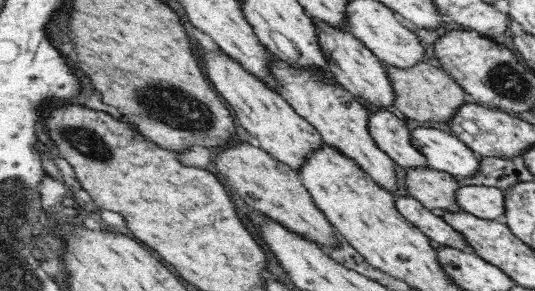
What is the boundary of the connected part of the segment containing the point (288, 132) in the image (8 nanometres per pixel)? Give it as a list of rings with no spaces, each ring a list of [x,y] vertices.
[[[197,44],[198,53],[203,69],[211,83],[215,85],[217,93],[231,105],[238,123],[259,141],[260,148],[269,155],[298,171],[303,162],[308,159],[308,155],[325,144],[321,134],[306,119],[303,119],[303,116],[299,115],[279,93],[265,86],[259,78],[247,72],[235,59],[223,52],[217,53],[213,49],[207,49],[201,44]]]

